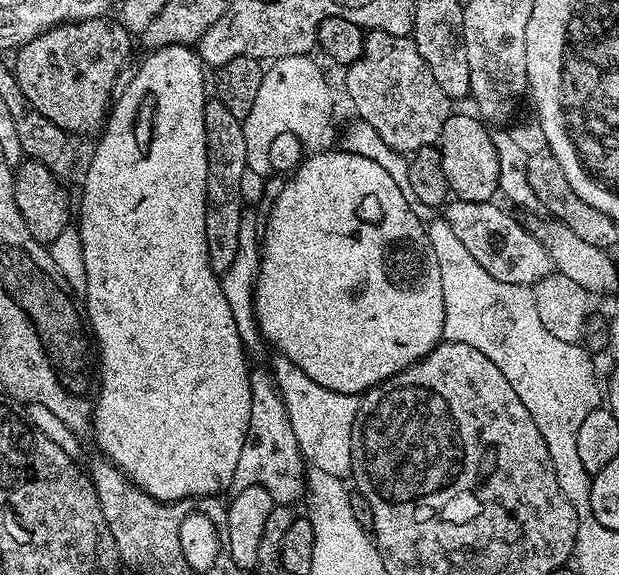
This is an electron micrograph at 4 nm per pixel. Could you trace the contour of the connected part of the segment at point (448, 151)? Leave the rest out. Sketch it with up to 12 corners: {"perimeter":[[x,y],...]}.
{"perimeter":[[451,112],[436,147],[451,194],[489,201],[500,159],[486,122]]}

